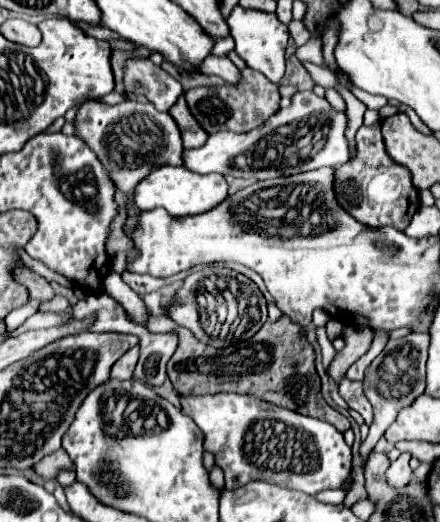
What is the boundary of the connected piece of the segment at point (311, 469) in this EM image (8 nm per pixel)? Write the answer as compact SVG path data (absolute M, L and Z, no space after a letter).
M222 392L216 396L180 396L180 402L182 410L190 418L194 418L198 428L204 432L204 450L214 454L216 466L220 466L224 472L226 488L234 490L242 484L248 484L250 480L264 480L314 496L320 490L340 488L348 478L348 472L352 470L352 448L344 442L342 432L338 432L332 424L324 420L302 416L298 412L278 408L254 396L232 392Z

